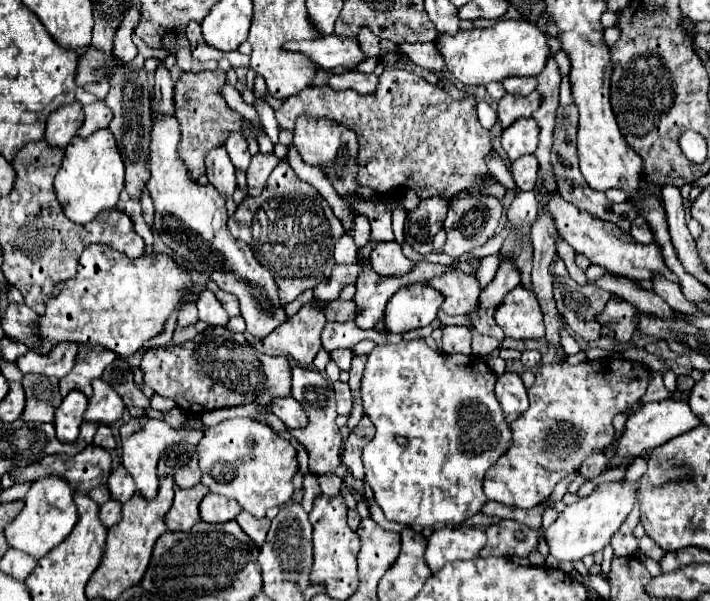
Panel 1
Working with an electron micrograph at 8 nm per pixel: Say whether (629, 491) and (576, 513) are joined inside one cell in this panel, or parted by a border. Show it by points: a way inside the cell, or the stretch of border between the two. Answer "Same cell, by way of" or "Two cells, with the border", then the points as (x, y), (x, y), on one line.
Same cell, by way of (609, 507)

